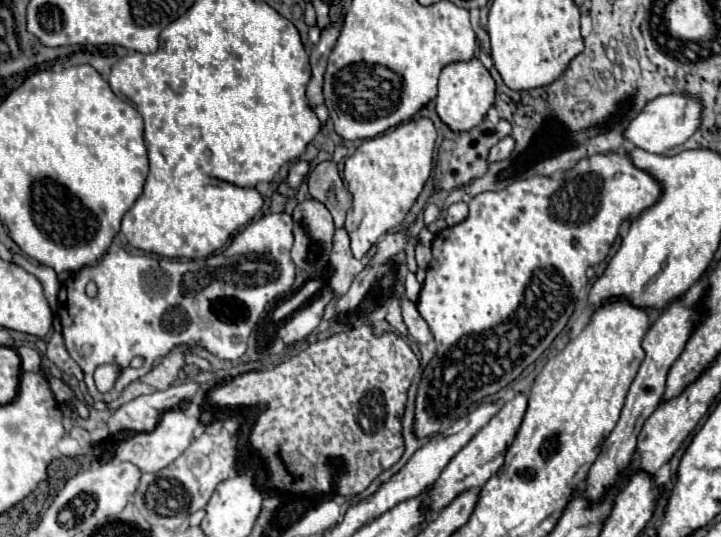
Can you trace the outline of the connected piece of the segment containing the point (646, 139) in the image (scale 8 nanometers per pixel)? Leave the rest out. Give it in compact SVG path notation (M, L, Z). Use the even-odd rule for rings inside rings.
M692 93L660 95L654 101L650 101L644 107L644 111L632 121L632 125L626 129L624 137L648 153L666 153L666 151L686 143L694 135L694 131L700 129L702 111L704 111L704 103L702 103L702 97L698 97L698 95L692 95Z

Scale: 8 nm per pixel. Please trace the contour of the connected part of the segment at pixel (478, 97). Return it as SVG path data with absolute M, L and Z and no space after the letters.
M472 59L468 63L450 63L442 69L438 80L438 97L436 97L436 113L454 133L468 131L480 125L486 117L486 111L494 105L496 83L488 69L480 63L480 59Z

